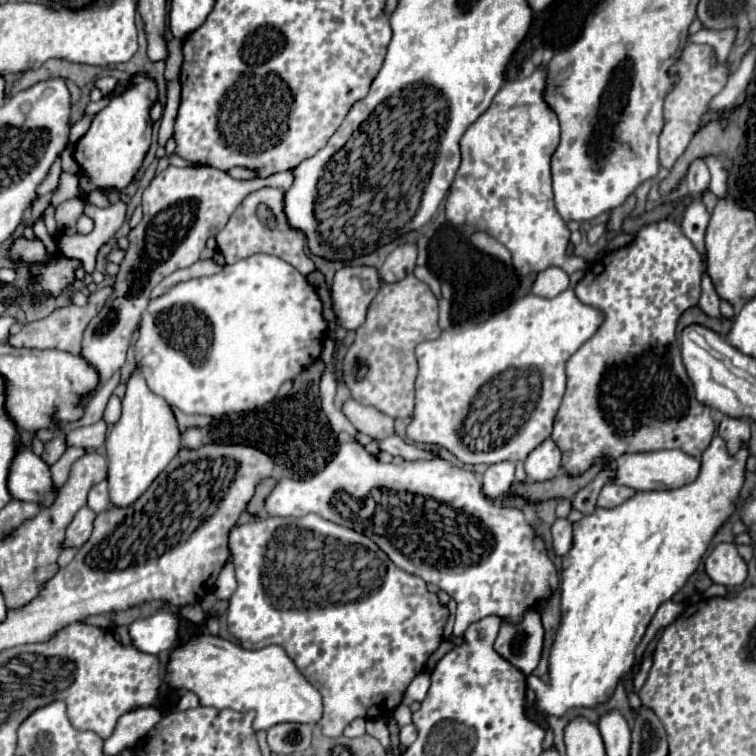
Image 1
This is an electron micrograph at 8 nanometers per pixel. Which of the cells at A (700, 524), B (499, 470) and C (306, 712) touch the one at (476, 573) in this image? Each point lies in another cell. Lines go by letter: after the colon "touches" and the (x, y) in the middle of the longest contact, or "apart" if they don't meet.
A: touches (559, 581)
B: touches (481, 487)
C: apart

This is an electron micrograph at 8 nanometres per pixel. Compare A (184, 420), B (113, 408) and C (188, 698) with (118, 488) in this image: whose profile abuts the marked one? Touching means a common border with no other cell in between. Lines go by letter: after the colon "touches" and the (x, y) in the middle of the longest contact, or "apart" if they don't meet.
A: touches (176, 420)
B: touches (119, 415)
C: apart

